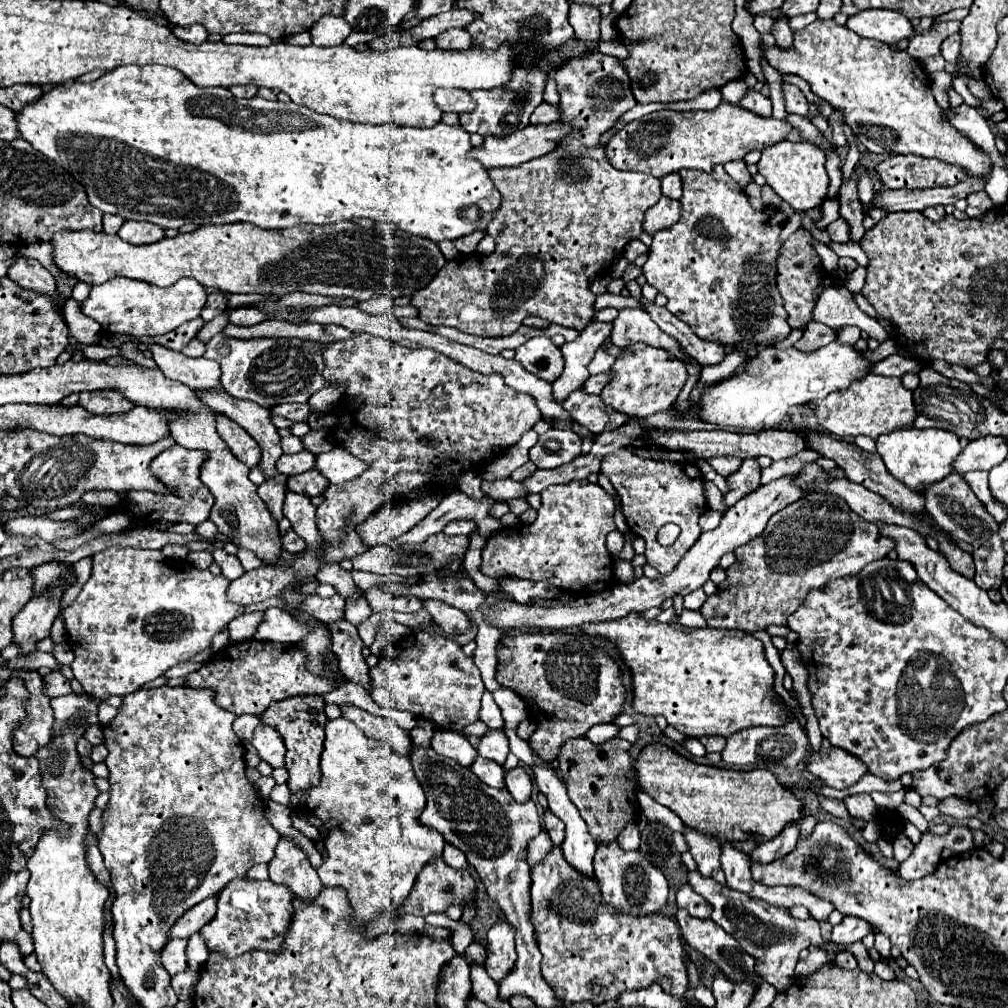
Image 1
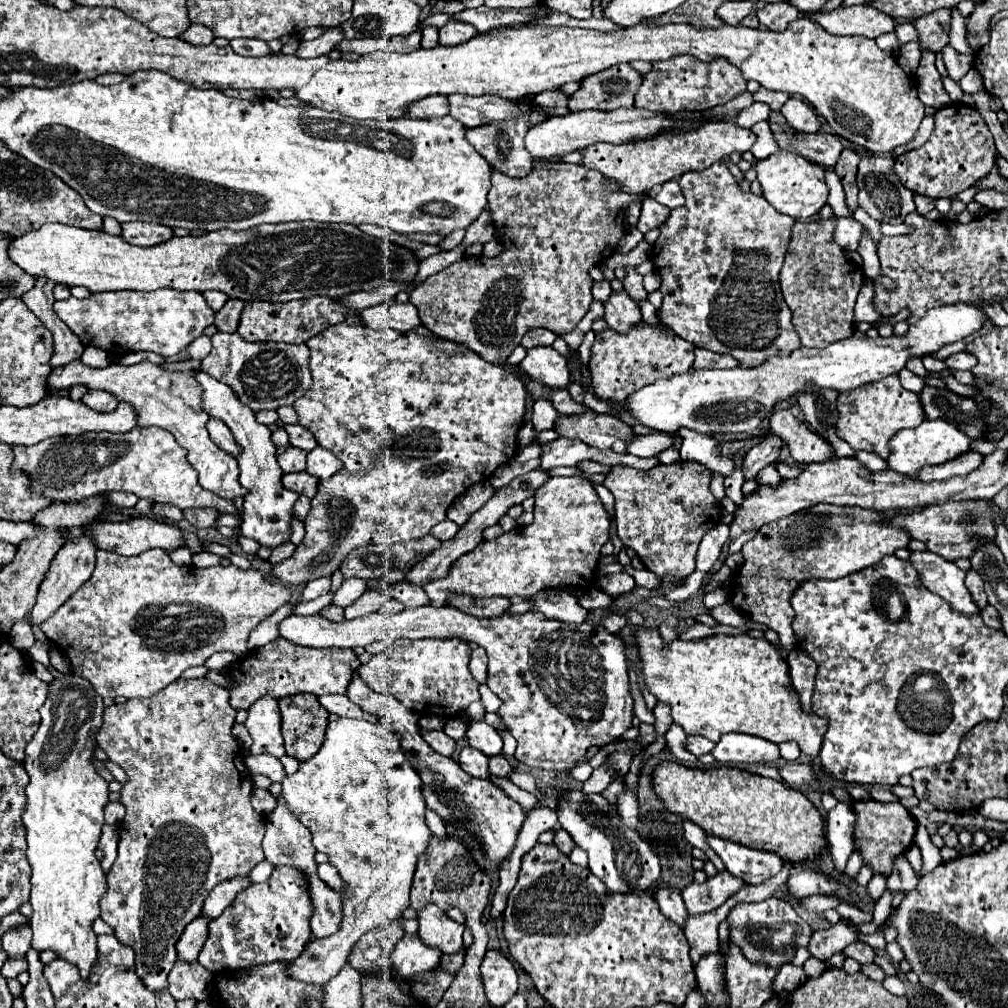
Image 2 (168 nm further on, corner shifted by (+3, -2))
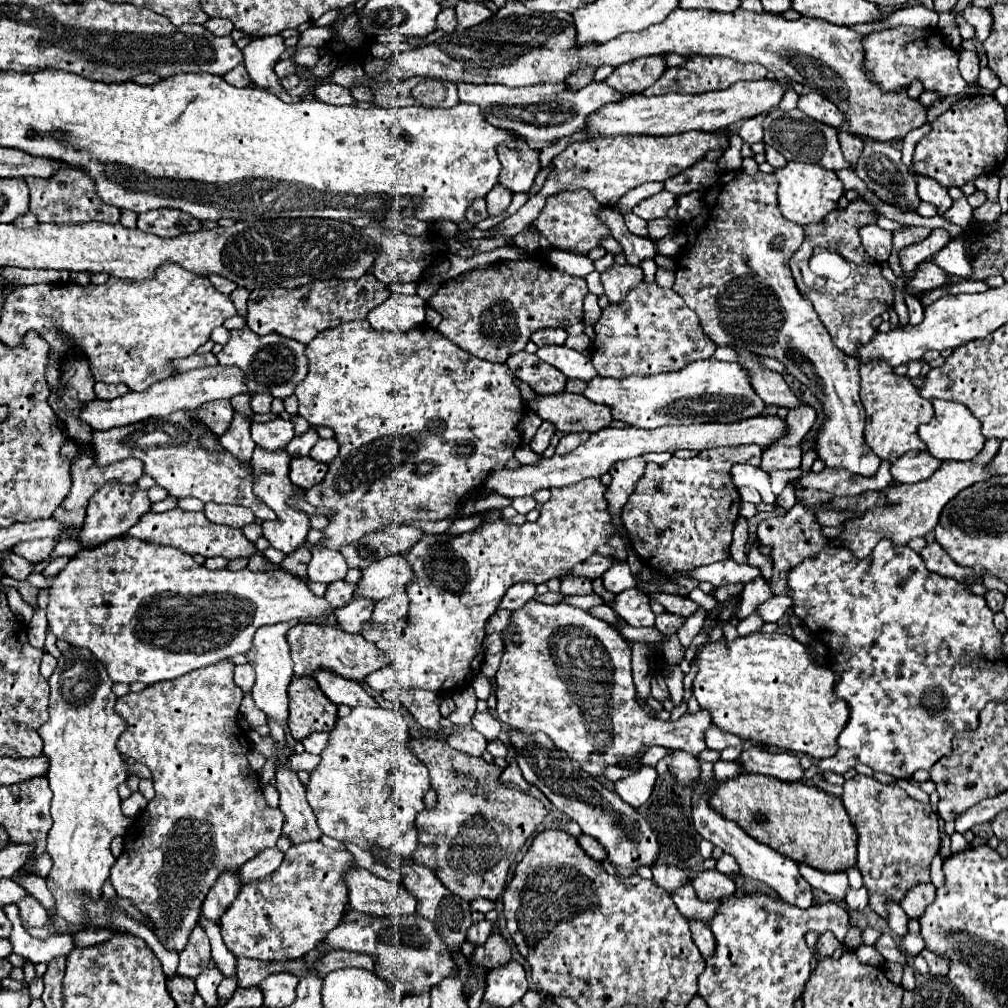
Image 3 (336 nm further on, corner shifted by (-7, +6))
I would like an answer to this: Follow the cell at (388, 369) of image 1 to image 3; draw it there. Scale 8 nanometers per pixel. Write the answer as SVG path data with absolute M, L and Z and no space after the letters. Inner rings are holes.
M367 319L363 321L347 321L337 327L331 327L323 333L319 333L309 345L307 345L307 357L309 357L309 373L307 377L297 385L295 395L299 399L299 417L303 417L309 425L325 425L335 431L335 439L339 443L339 457L331 461L329 471L325 479L305 491L305 499L313 507L325 507L331 509L331 515L327 515L327 527L323 529L323 539L317 543L319 547L339 551L341 545L349 545L359 541L367 533L375 533L379 529L401 525L401 523L413 523L413 521L439 521L455 515L461 499L471 489L481 487L491 471L501 471L505 463L513 457L517 445L523 443L519 421L525 415L525 405L519 391L519 379L511 373L507 363L491 363L483 361L465 349L459 349L455 343L451 343L443 333L429 325L413 327L405 333L393 333L393 331L377 331L373 329Z

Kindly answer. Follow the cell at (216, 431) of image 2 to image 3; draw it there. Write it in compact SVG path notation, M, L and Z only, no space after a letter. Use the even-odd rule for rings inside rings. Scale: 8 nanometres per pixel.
M209 401L205 403L201 409L199 409L199 415L203 415L205 423L217 433L217 435L223 435L229 427L231 427L231 421L233 421L233 407L229 401Z

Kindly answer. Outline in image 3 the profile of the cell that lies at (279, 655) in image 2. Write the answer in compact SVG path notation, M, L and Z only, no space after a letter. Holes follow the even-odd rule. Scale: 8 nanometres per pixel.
M297 623L285 637L291 647L295 677L311 677L315 671L325 669L339 677L363 683L369 673L387 665L387 655L379 651L375 643L365 641L361 633L345 633L339 627L329 627L327 623Z

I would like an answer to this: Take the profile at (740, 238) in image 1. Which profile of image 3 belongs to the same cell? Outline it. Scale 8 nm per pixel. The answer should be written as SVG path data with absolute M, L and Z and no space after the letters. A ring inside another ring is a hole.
M743 171L721 173L717 185L705 193L703 211L695 219L681 223L679 229L687 237L687 263L677 263L673 291L679 293L683 301L697 313L703 331L717 345L741 347L755 355L767 355L781 361L797 381L813 391L823 407L825 421L817 433L817 457L833 469L849 469L851 473L865 477L875 475L881 459L871 453L871 447L863 441L865 409L859 401L859 361L847 357L833 345L813 305L805 301L795 287L789 259L803 243L805 231L799 223L791 223L779 213L775 175L757 173L751 177Z

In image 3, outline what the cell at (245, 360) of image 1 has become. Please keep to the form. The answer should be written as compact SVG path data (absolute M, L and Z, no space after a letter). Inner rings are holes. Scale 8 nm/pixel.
M233 329L229 331L231 339L217 353L217 361L225 367L239 367L245 373L245 385L249 393L269 393L277 399L285 399L295 393L295 385L299 385L309 369L309 359L305 355L305 345L287 339L283 335L257 335L251 329Z

